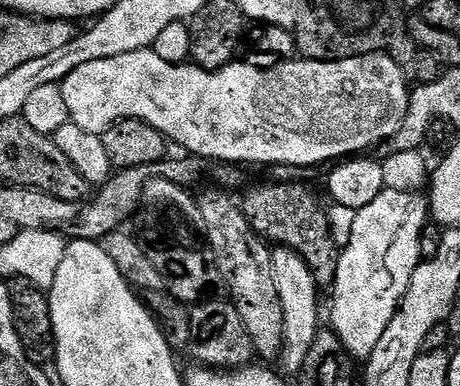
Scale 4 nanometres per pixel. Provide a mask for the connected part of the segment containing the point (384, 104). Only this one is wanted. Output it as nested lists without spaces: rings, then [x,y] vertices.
[[[152,48],[135,50],[131,54],[115,54],[115,58],[99,58],[99,62],[86,62],[84,66],[79,66],[79,70],[71,70],[71,74],[61,81],[61,89],[64,97],[67,98],[69,119],[79,130],[87,130],[87,134],[101,136],[113,124],[118,124],[121,120],[142,120],[155,130],[159,130],[165,135],[166,141],[178,144],[181,148],[186,148],[186,153],[200,158],[202,161],[221,160],[225,164],[269,164],[276,166],[279,164],[290,164],[296,168],[313,168],[317,164],[325,164],[328,160],[332,162],[340,161],[342,158],[353,158],[358,154],[365,154],[368,148],[376,149],[385,143],[386,140],[399,134],[399,130],[405,124],[409,114],[409,99],[411,97],[411,84],[408,84],[407,74],[401,69],[393,59],[385,55],[384,52],[367,54],[359,58],[347,58],[346,60],[307,60],[304,58],[294,58],[284,62],[274,63],[274,68],[256,68],[253,64],[241,64],[234,62],[220,68],[218,72],[208,72],[192,62],[184,64],[172,64],[164,58],[159,58]]]

